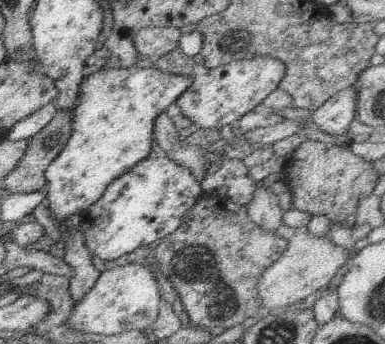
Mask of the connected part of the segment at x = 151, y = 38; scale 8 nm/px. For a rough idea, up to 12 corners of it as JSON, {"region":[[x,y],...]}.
{"region":[[143,28],[133,37],[140,58],[177,49],[181,30]]}

